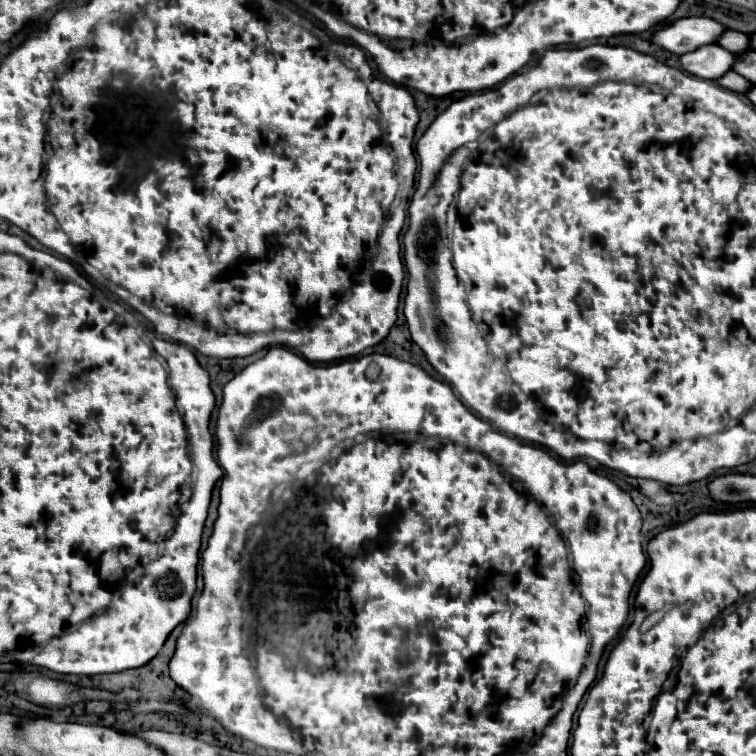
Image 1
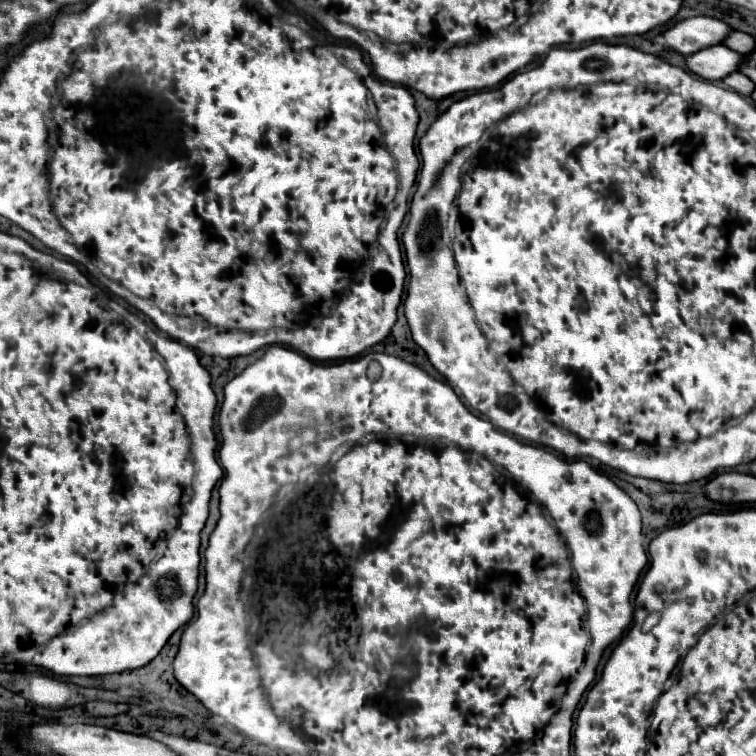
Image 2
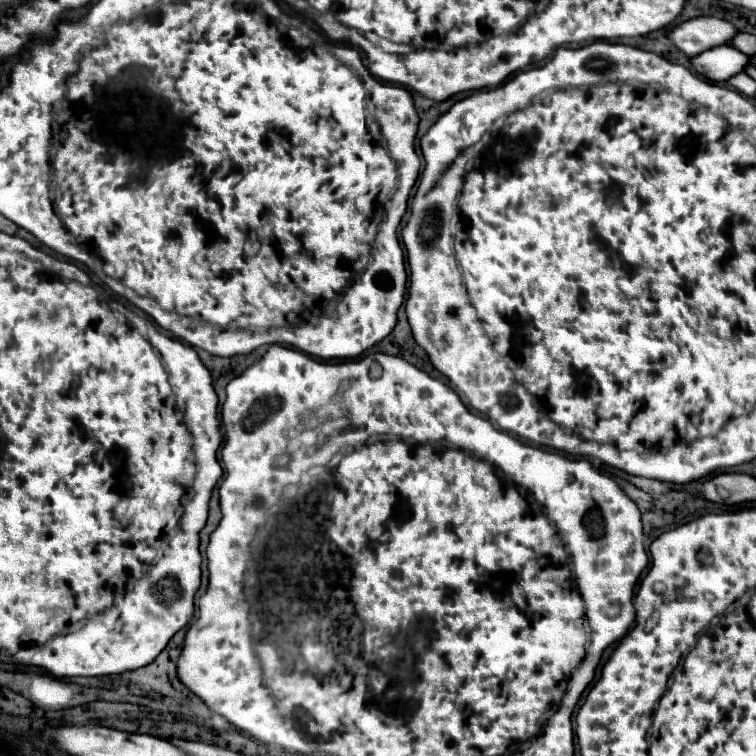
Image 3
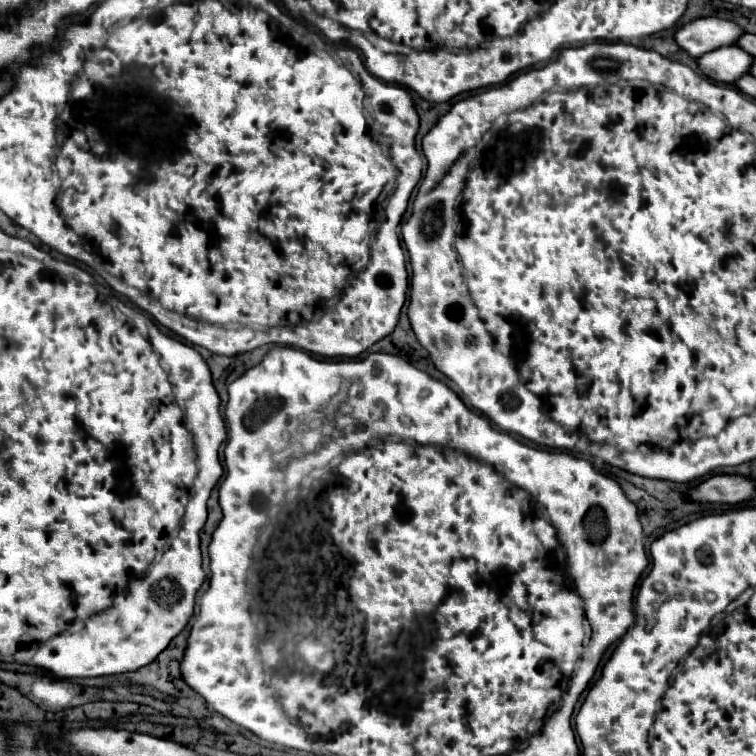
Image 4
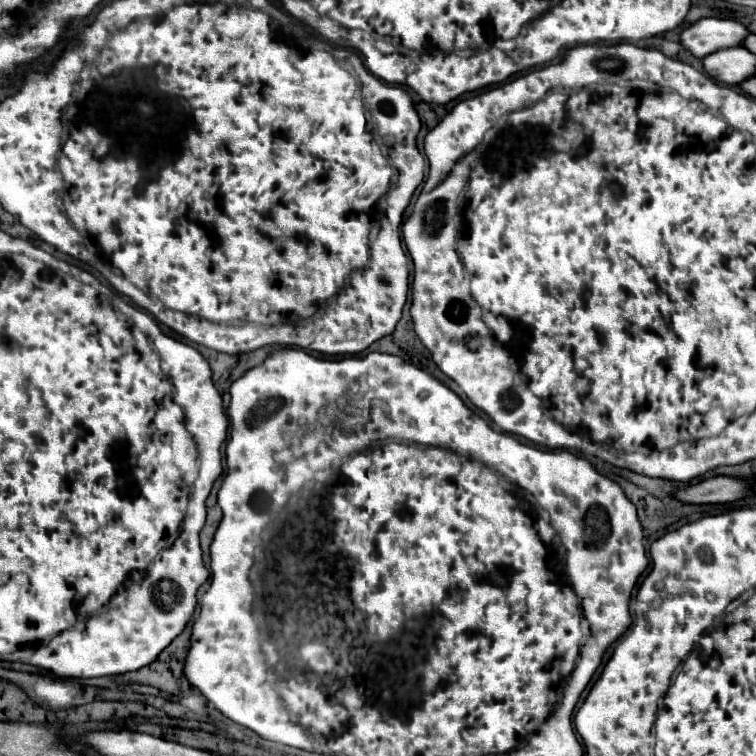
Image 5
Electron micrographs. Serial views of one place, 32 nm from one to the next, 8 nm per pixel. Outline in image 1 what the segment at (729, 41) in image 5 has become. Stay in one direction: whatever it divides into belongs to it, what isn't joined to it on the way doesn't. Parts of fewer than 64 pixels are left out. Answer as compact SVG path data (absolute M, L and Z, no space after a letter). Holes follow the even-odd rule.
M706 16L682 18L662 30L658 30L652 36L652 42L660 44L668 52L682 56L700 46L716 44L718 36L722 36L722 32L726 32L726 26L712 18L706 18Z

